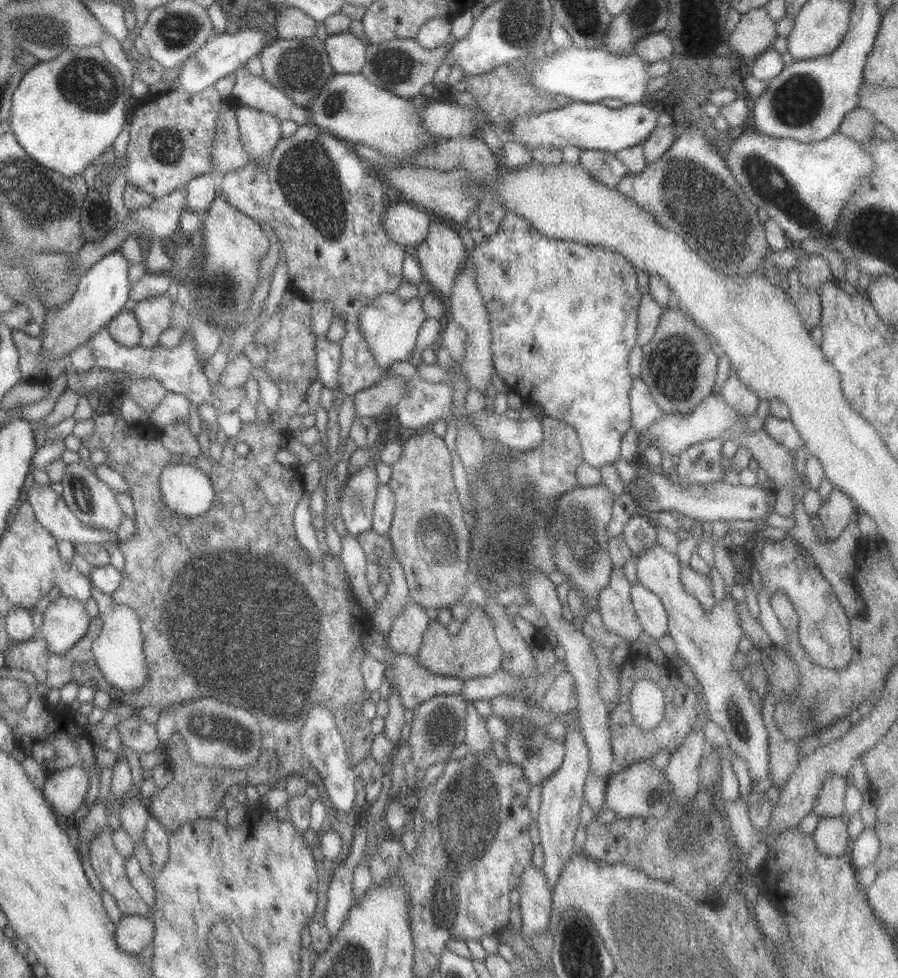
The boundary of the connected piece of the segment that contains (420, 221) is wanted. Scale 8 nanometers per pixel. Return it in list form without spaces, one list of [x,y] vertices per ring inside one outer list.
[[[393,199],[389,204],[385,214],[382,216],[380,229],[385,233],[387,240],[404,246],[407,250],[418,245],[427,234],[429,226],[429,213],[421,208],[415,207],[413,204],[399,202]]]

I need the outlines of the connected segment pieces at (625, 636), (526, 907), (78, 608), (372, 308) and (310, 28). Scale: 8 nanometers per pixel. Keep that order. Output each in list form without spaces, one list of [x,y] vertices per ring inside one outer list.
[[[614,567],[611,571],[608,583],[599,592],[597,598],[596,612],[599,614],[600,621],[607,631],[617,634],[623,640],[627,640],[630,644],[637,648],[637,639],[643,633],[630,602],[630,582],[625,579],[622,573],[622,567]]]
[[[531,862],[522,870],[514,889],[518,892],[521,916],[521,930],[518,932],[523,939],[529,940],[547,930],[547,923],[551,914],[551,891],[543,873],[537,871]]]
[[[63,596],[51,601],[42,614],[42,622],[36,634],[45,641],[46,649],[53,654],[63,654],[63,651],[69,650],[87,632],[90,621],[85,615],[83,603]]]
[[[394,292],[381,293],[358,310],[357,330],[366,342],[375,364],[380,370],[385,370],[395,362],[409,360],[417,338],[417,330],[425,318],[418,297],[404,301],[397,298]]]
[[[285,7],[274,13],[277,39],[291,40],[314,36],[317,24],[303,12]]]

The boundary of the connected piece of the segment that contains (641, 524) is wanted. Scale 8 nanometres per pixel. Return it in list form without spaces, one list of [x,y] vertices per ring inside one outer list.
[[[639,510],[625,522],[621,532],[623,543],[633,555],[655,546],[656,536],[657,531],[652,517]]]

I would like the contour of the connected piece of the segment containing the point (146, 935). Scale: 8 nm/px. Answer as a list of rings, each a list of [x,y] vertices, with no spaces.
[[[122,915],[121,920],[114,924],[113,940],[125,954],[139,954],[152,942],[154,924],[149,916]]]

